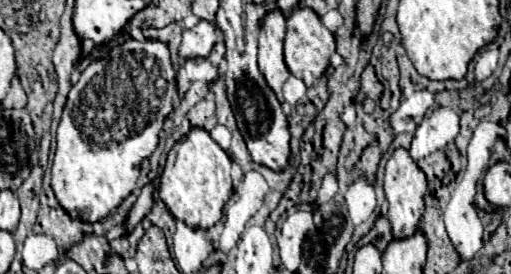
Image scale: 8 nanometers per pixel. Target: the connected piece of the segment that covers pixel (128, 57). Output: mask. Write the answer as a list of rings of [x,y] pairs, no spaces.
[[[157,38],[117,44],[107,58],[95,58],[85,68],[69,92],[57,128],[51,178],[53,192],[71,218],[103,220],[133,192],[141,162],[153,154],[159,142],[163,112],[173,110],[175,98],[177,82],[169,46]]]

